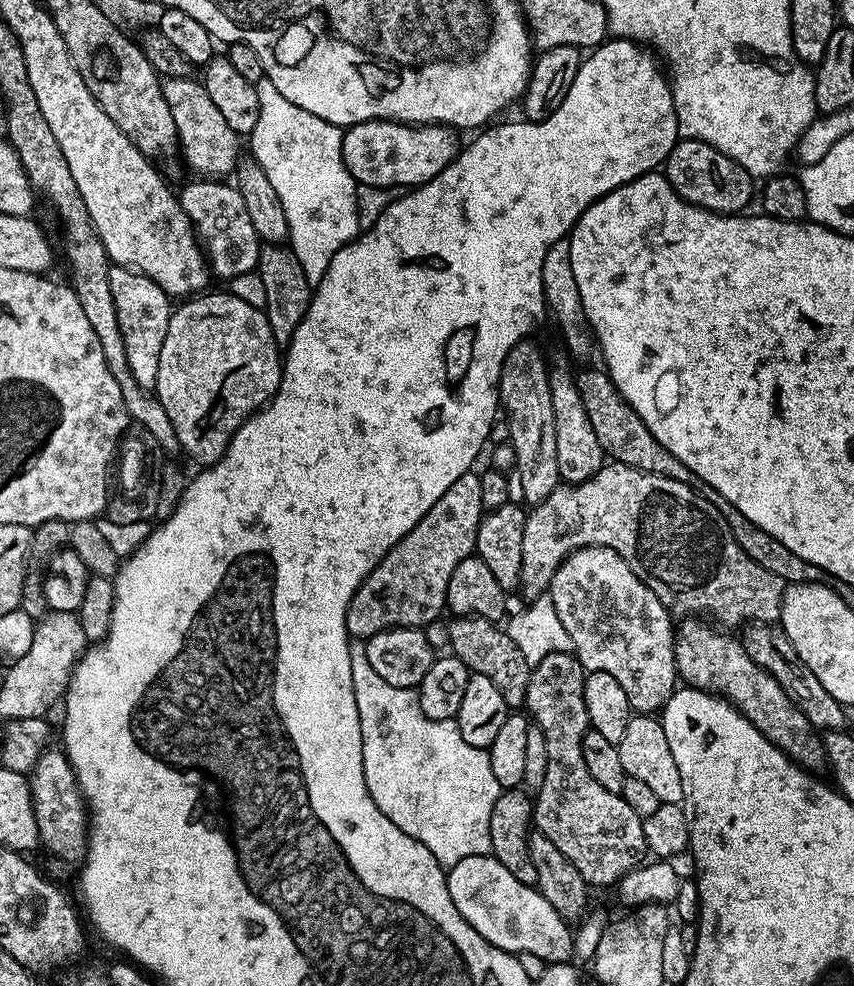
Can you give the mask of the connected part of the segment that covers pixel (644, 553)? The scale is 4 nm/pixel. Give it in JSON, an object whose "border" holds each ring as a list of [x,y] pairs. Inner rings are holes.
{"border":[[[605,462],[594,475],[586,478],[586,482],[581,484],[559,483],[557,488],[541,504],[535,505],[526,515],[526,526],[522,530],[522,574],[518,585],[519,591],[524,591],[525,597],[523,599],[531,602],[545,595],[560,563],[574,550],[589,548],[590,546],[602,546],[617,552],[626,562],[626,566],[630,566],[630,570],[634,570],[634,574],[638,574],[641,582],[650,590],[654,590],[654,594],[660,599],[662,606],[667,608],[673,617],[707,618],[709,621],[715,622],[728,630],[736,630],[753,622],[772,626],[779,621],[780,611],[782,610],[782,598],[786,587],[784,580],[778,578],[778,574],[769,574],[766,570],[762,570],[762,566],[758,566],[758,562],[754,562],[754,558],[747,556],[742,550],[742,546],[738,546],[734,534],[730,534],[722,514],[718,514],[718,510],[714,510],[714,506],[709,506],[703,498],[698,498],[698,494],[694,494],[694,490],[690,490],[690,486],[682,486],[682,482],[674,482],[670,478],[655,476],[649,472],[639,472],[625,464]]]}

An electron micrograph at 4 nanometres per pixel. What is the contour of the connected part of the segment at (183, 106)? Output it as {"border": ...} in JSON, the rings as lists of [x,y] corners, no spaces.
{"border":[[[191,78],[187,80],[165,79],[164,97],[170,106],[170,114],[174,114],[174,123],[179,136],[179,151],[183,154],[184,160],[193,168],[200,172],[204,178],[224,178],[224,176],[237,167],[241,159],[240,142],[241,137],[227,124],[226,118],[222,118],[218,106],[206,94],[203,83],[199,79]]]}

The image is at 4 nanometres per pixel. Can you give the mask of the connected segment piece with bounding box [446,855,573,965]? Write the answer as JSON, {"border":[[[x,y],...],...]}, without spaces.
{"border":[[[490,856],[462,858],[454,867],[447,869],[450,898],[458,906],[458,914],[494,946],[519,954],[534,954],[545,965],[571,961],[573,929],[569,921],[559,916],[538,888],[518,882],[502,862]]]}

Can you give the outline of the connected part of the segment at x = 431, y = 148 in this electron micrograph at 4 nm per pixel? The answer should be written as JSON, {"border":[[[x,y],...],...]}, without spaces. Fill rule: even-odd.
{"border":[[[367,120],[353,124],[344,132],[344,141],[341,146],[342,158],[357,185],[406,186],[411,189],[413,186],[430,182],[438,174],[442,174],[442,170],[446,170],[446,166],[452,164],[462,147],[462,141],[456,136],[459,135],[447,124],[401,124],[398,120]]]}

